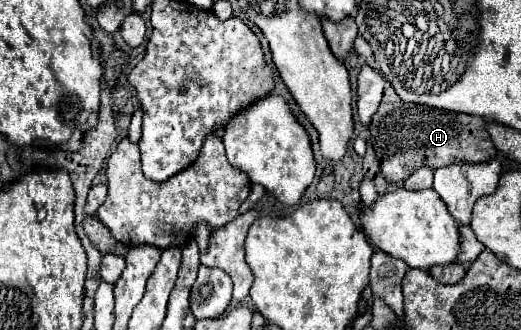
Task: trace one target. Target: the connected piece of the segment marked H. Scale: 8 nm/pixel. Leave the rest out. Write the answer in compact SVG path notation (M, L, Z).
M391 86L385 88L381 106L373 116L373 122L369 124L369 132L371 132L369 140L381 162L383 178L389 184L409 178L421 166L437 170L457 162L467 164L487 162L493 156L497 156L497 150L489 140L487 124L483 118L435 110L431 106L407 104L399 100L397 92Z

